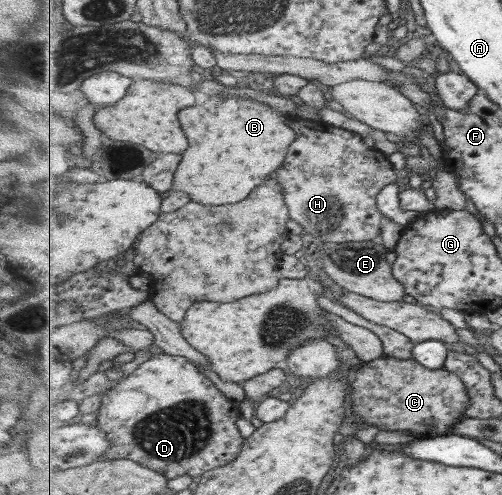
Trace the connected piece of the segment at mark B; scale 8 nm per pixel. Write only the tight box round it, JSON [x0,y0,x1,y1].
[165,95,298,206]

